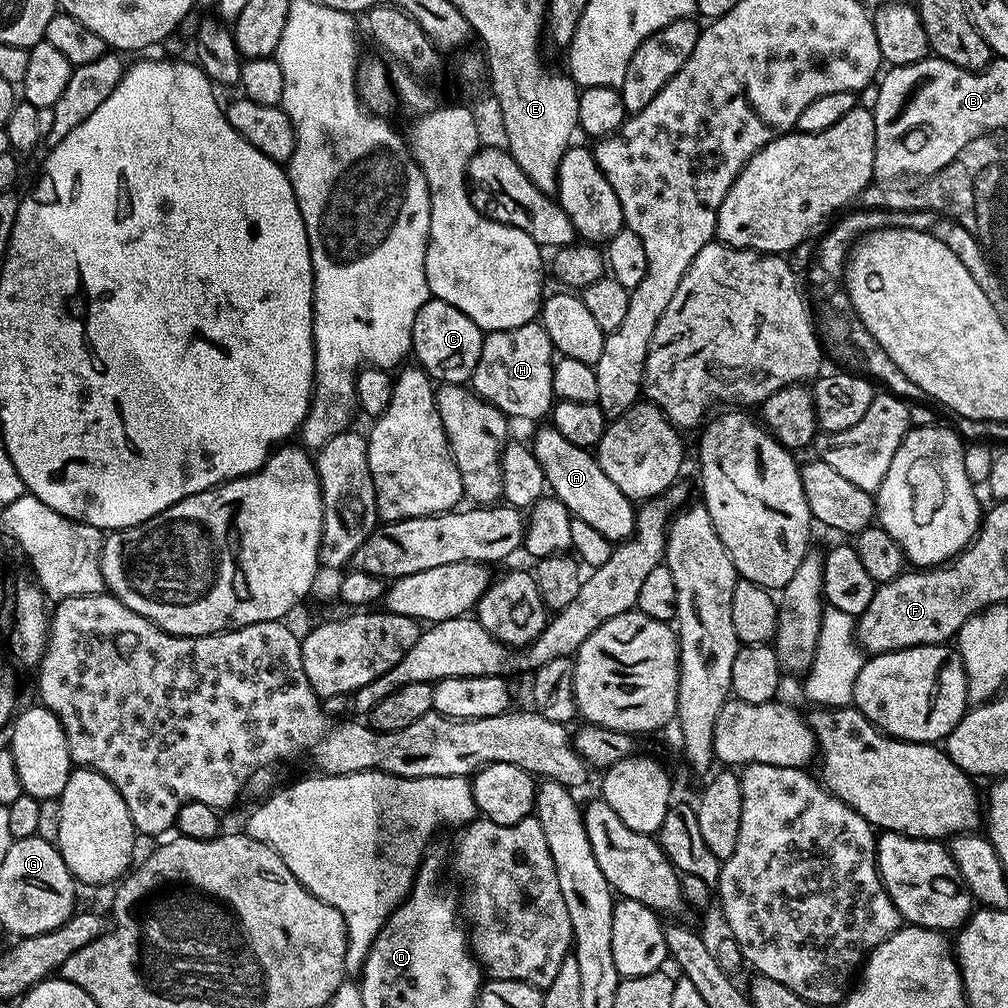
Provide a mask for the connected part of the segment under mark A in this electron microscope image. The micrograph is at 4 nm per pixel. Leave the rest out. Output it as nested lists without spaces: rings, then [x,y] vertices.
[[[551,426],[538,429],[536,437],[530,440],[530,447],[542,466],[542,474],[551,495],[560,500],[575,519],[594,526],[598,534],[613,542],[627,540],[631,536],[636,528],[633,501],[622,494],[622,490],[618,490],[610,478],[606,478],[602,466],[589,449],[574,446],[574,442],[566,442],[566,438],[562,438],[562,434],[558,434],[558,430]]]

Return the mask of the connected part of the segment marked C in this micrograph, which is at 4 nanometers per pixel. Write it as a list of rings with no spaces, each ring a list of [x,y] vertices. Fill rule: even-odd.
[[[430,298],[418,310],[412,327],[412,351],[415,363],[423,368],[433,381],[440,384],[467,385],[472,379],[474,366],[478,366],[478,354],[482,354],[485,333],[462,310],[450,306],[450,302]]]

